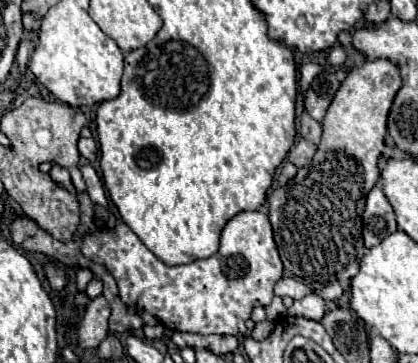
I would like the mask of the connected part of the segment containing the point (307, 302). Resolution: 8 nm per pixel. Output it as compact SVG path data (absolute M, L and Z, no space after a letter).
M311 292L309 296L305 296L303 300L297 300L293 302L293 306L287 310L287 314L291 316L305 316L305 318L315 318L315 320L321 320L323 314L325 314L325 300Z

